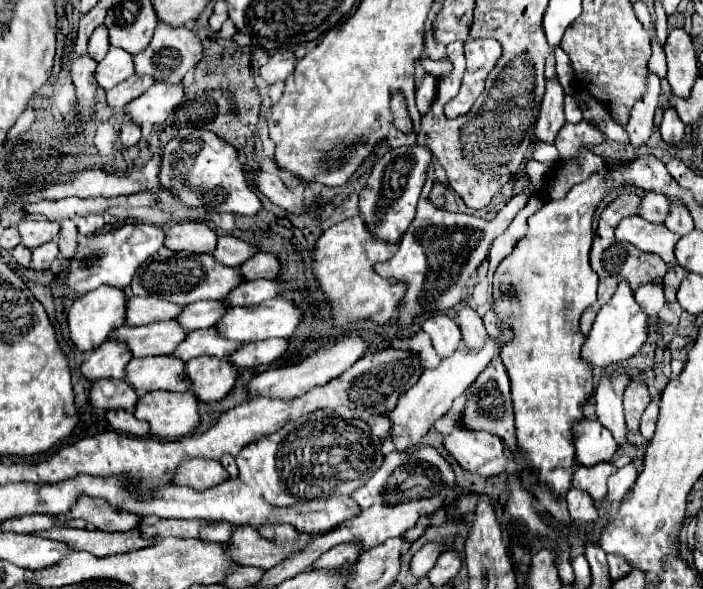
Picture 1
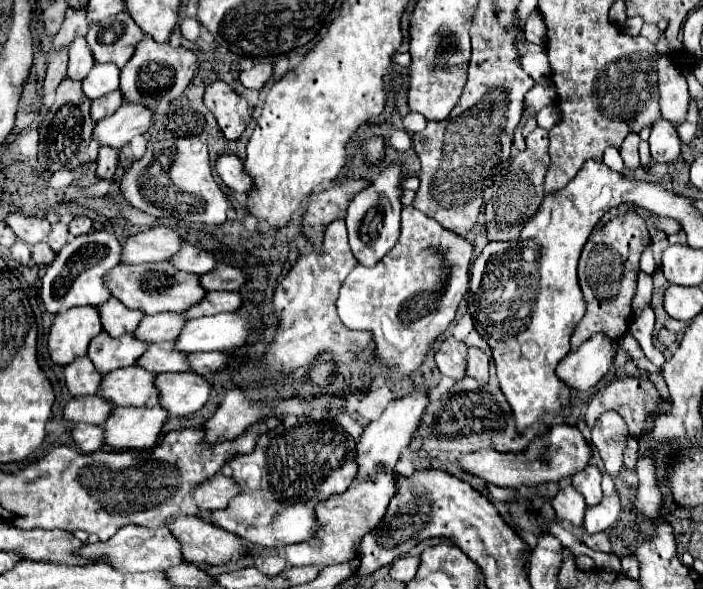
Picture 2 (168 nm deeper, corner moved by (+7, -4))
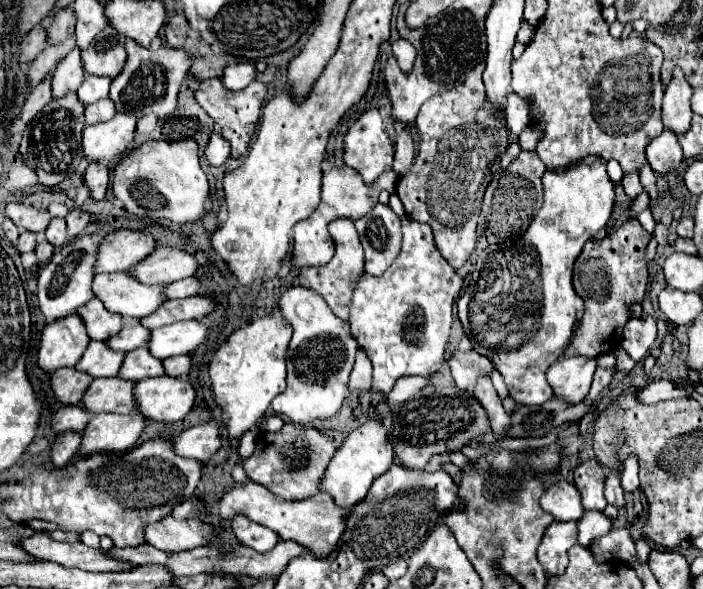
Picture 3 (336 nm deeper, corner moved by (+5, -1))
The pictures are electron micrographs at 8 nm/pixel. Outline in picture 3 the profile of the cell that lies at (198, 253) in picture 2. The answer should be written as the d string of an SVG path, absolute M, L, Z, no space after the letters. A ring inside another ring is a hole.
M158 248L140 264L132 266L128 274L144 284L172 284L176 280L194 276L196 258L180 248Z

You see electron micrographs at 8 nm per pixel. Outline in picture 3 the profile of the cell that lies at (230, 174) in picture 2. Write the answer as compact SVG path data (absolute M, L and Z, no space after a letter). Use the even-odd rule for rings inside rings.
M212 132L210 140L208 140L208 146L204 150L204 156L212 166L222 166L226 162L226 158L230 156L228 140L224 140L218 132Z

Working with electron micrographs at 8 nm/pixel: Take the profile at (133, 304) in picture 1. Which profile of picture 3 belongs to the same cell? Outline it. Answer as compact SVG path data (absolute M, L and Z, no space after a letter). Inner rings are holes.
M92 298L92 300L88 300L88 304L80 306L76 310L76 314L84 320L90 340L106 340L106 338L114 336L116 332L120 332L122 318L118 314L108 312L104 308L104 304L96 298Z

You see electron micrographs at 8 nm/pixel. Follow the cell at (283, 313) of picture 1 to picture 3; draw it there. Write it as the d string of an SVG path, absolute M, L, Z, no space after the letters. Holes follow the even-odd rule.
M186 320L172 326L160 326L152 330L148 352L152 352L152 356L160 360L178 356L178 354L190 354L204 342L206 336L208 336L208 326L198 320Z

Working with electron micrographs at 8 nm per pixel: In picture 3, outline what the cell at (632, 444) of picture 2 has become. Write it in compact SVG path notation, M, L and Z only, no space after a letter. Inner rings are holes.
M628 456L628 460L624 462L624 472L622 472L620 484L626 492L634 492L638 488L638 460L636 460L636 456Z

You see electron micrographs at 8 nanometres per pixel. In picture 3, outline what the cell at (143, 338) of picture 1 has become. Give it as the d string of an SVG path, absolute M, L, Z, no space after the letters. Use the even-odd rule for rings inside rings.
M92 340L84 352L84 356L80 358L80 362L76 364L76 370L90 374L92 378L110 378L116 376L120 370L124 354L122 352L114 352L112 348L108 348L106 342L98 342Z

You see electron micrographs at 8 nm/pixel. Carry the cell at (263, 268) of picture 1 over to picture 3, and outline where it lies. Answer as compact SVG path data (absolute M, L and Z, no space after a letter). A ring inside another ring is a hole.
M190 276L190 278L184 278L180 282L174 282L172 286L166 286L164 296L168 300L170 298L188 298L188 296L196 296L200 288L202 288L202 284L194 276Z

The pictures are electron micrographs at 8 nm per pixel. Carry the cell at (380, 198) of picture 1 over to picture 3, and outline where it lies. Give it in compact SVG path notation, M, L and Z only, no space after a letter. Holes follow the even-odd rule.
M376 204L370 214L354 222L364 248L364 272L382 276L400 254L400 218L386 206Z

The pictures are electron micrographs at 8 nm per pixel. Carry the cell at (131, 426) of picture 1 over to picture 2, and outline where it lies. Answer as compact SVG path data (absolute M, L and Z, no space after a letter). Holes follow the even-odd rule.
M78 423L74 429L72 429L72 435L74 435L74 441L76 441L76 447L82 451L82 453L94 453L94 451L100 451L102 449L102 425L90 425L90 423Z

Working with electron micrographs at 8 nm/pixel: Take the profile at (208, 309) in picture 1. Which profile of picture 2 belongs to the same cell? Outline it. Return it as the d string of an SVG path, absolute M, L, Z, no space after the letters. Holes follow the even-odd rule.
M158 313L158 315L148 315L142 319L142 323L136 329L136 337L150 341L150 343L160 343L160 341L170 341L178 337L178 331L186 325L184 313Z

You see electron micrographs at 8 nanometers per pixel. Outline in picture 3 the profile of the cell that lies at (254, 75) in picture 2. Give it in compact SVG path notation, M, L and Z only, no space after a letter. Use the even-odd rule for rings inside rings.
M236 64L226 66L222 72L222 84L228 90L242 90L256 78L256 70L252 64Z

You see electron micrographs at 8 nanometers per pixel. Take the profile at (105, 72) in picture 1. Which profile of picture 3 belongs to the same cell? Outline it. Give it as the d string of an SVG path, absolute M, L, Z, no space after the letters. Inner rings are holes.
M86 76L82 86L78 88L78 100L88 106L88 104L94 104L96 100L102 100L104 96L108 96L108 88L110 88L110 78L104 78L104 76Z

